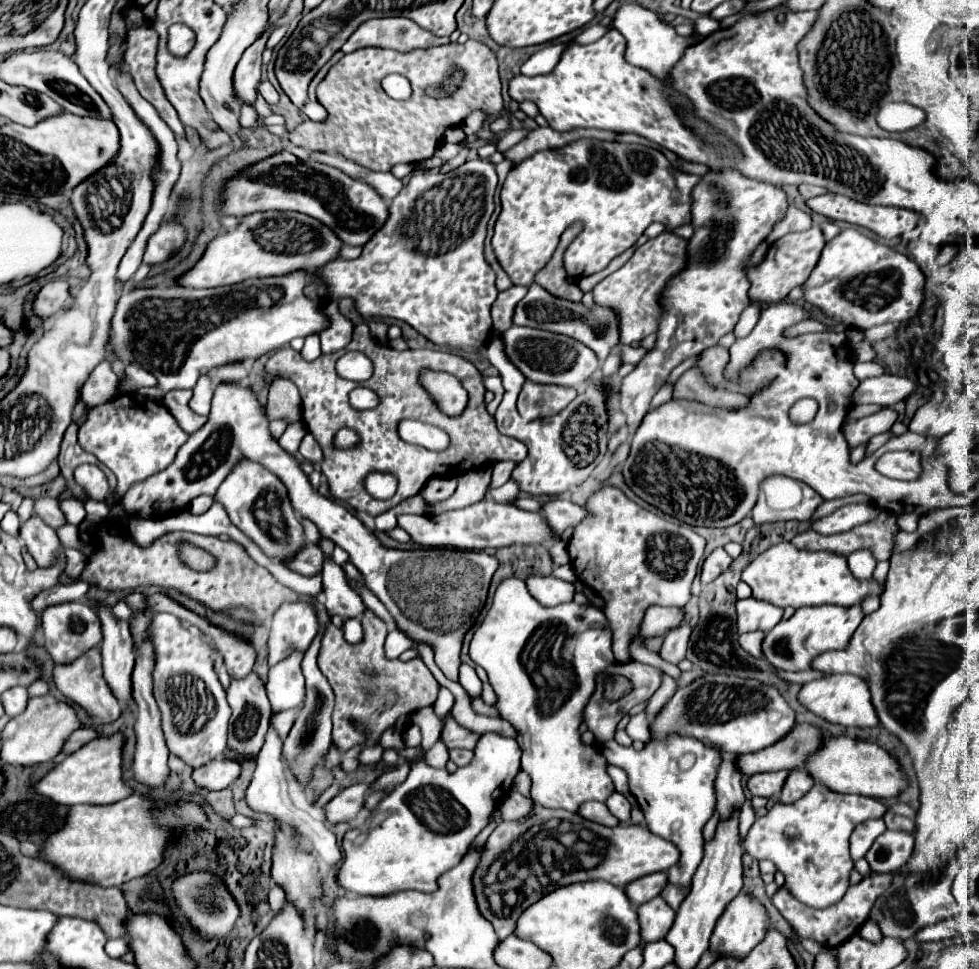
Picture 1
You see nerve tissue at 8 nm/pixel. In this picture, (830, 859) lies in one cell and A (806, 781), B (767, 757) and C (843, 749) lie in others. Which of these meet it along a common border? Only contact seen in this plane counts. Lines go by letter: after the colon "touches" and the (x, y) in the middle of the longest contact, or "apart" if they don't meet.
A: touches (798, 798)
B: apart
C: touches (847, 793)

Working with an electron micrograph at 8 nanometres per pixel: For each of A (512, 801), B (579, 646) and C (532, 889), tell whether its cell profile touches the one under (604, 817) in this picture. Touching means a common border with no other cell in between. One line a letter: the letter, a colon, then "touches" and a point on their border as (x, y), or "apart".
A: apart
B: touches (589, 800)
C: touches (596, 821)

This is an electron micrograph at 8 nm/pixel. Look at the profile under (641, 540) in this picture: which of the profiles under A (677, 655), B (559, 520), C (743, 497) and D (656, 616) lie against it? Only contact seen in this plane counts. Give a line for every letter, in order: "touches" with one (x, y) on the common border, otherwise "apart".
A: touches (662, 643)
B: touches (587, 517)
C: touches (673, 516)
D: touches (644, 616)

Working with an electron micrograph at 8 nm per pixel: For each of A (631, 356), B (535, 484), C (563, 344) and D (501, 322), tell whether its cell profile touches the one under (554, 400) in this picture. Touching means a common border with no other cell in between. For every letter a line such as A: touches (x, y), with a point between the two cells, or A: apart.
A: apart
B: touches (538, 418)
C: touches (552, 384)
D: apart

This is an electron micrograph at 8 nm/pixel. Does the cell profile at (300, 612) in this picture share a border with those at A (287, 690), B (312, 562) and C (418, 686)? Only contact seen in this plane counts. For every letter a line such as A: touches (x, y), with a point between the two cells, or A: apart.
A: touches (287, 656)
B: apart
C: touches (314, 611)

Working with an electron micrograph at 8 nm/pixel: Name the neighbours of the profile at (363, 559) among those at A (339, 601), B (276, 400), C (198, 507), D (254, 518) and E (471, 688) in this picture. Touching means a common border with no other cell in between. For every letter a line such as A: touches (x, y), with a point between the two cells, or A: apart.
A: touches (328, 539)
B: touches (264, 413)
C: touches (198, 496)
D: touches (265, 468)
E: touches (458, 672)

